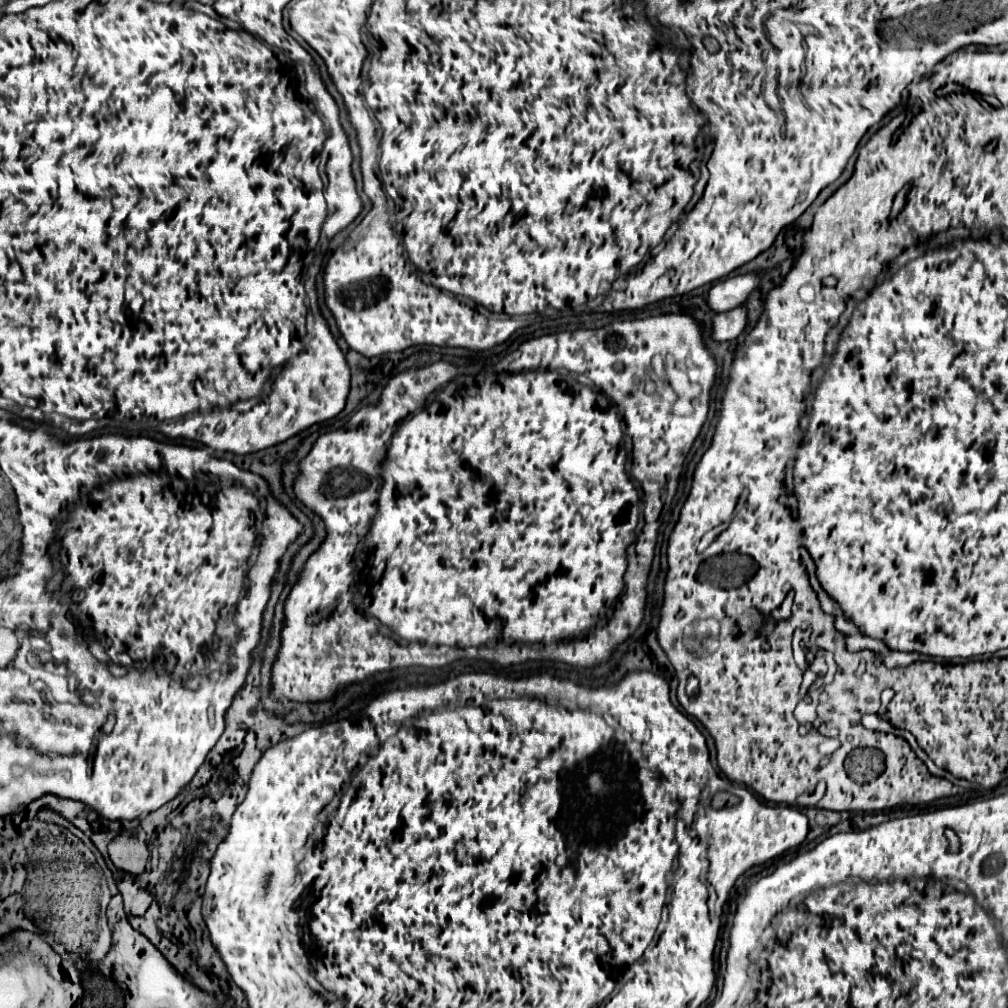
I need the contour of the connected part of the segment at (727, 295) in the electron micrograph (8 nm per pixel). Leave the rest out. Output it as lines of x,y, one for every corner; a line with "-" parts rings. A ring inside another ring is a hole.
744,274
744,276
732,276
728,280
722,280
710,288
706,294
706,304
712,312
728,312
732,308
738,308
746,302
752,290
756,290
760,284
758,274

